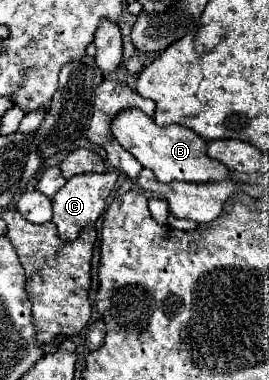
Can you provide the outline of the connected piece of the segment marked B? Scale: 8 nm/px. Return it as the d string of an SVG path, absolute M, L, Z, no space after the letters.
M126 109L122 113L116 115L116 119L112 121L112 135L114 139L124 147L128 149L138 161L142 167L148 167L154 171L154 175L158 177L160 183L170 183L170 181L190 181L190 183L212 183L212 181L234 181L234 183L240 183L238 179L232 177L230 169L214 159L210 159L206 155L206 141L202 137L198 137L194 131L182 127L182 125L168 125L168 127L158 127L146 113L142 113L140 109Z

